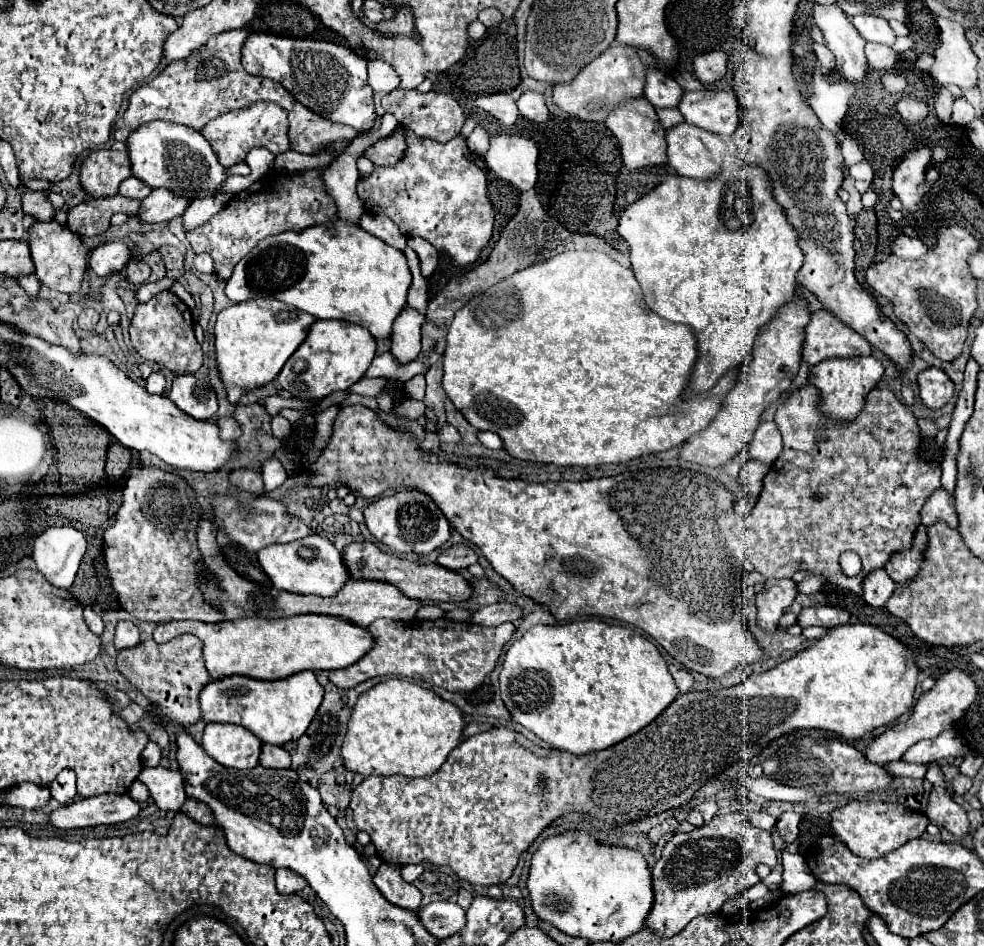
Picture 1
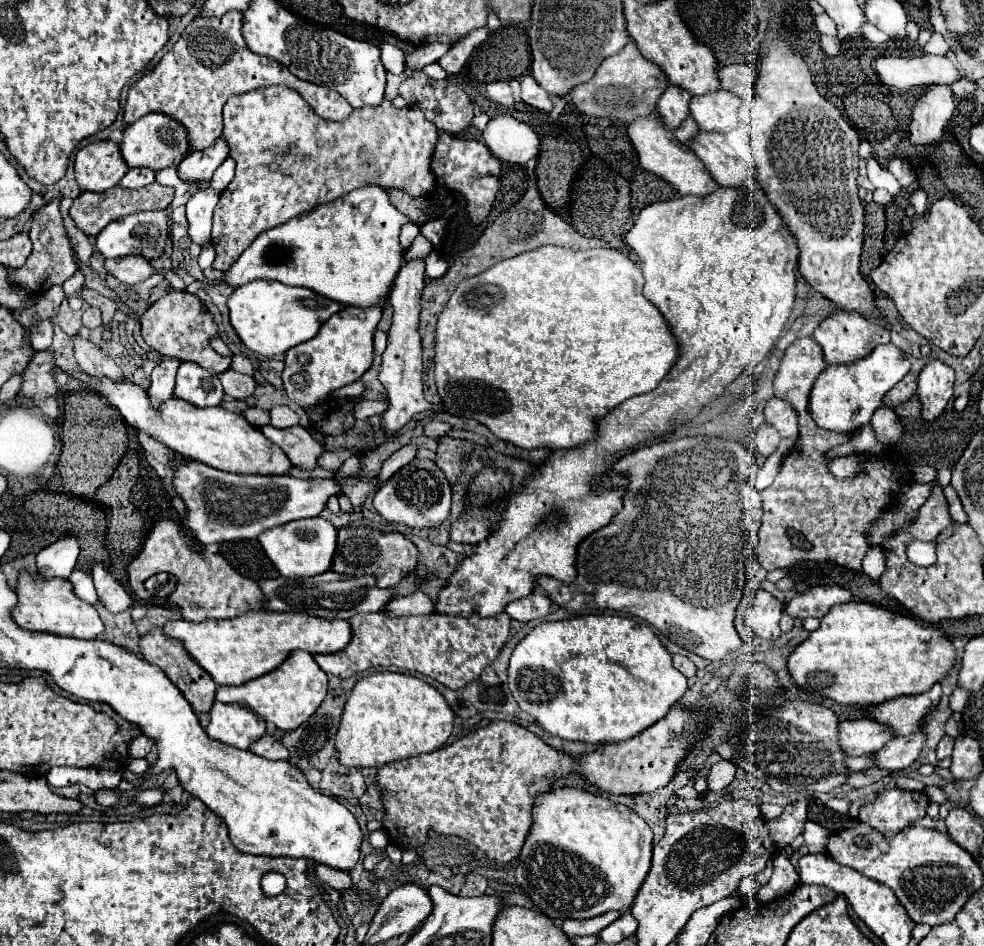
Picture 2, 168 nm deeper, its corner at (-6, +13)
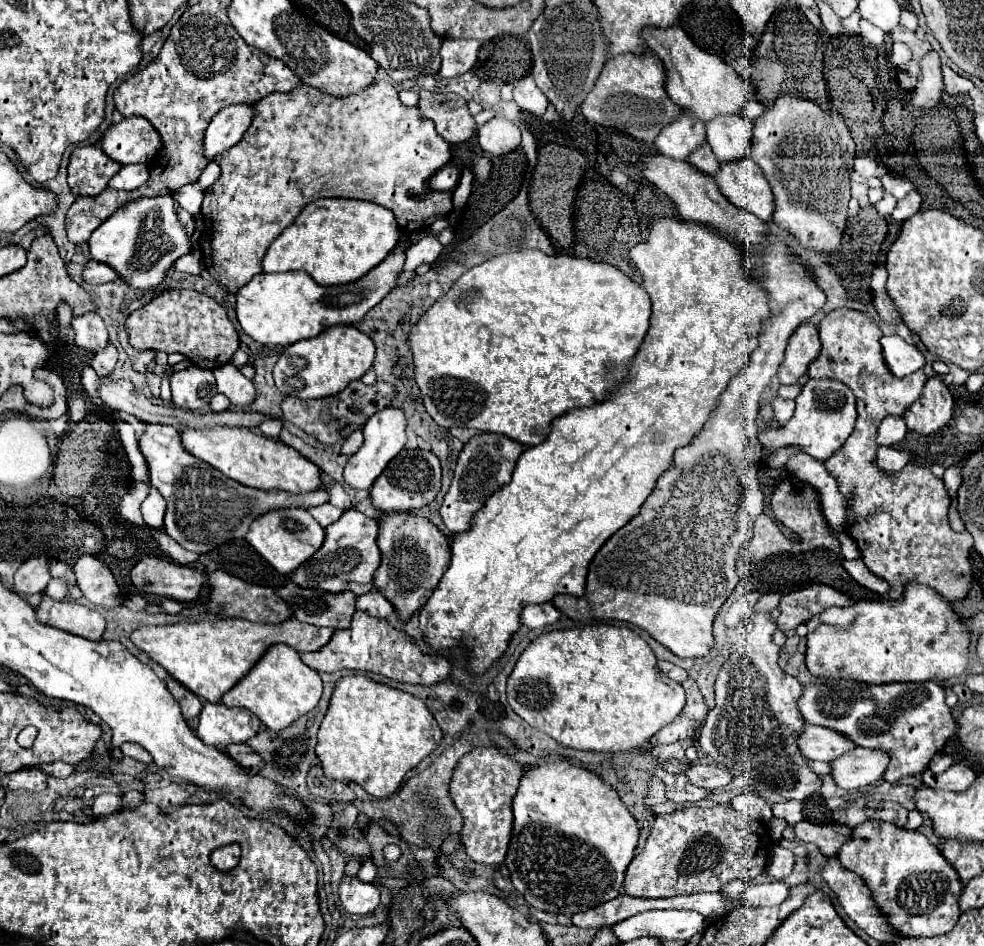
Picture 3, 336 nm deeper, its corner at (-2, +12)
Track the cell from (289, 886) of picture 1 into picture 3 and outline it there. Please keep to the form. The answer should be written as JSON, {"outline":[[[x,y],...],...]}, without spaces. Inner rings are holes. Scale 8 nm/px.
{"outline":[[[345,875],[339,883],[339,899],[347,913],[369,915],[379,907],[379,889],[373,883]]]}

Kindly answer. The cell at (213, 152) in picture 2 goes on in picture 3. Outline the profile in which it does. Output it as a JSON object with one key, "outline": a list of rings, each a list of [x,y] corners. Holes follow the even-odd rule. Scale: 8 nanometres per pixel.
{"outline":[[[245,103],[221,109],[211,119],[205,131],[205,141],[203,141],[205,159],[213,161],[219,153],[233,147],[251,125],[251,117],[253,117],[253,107]]]}

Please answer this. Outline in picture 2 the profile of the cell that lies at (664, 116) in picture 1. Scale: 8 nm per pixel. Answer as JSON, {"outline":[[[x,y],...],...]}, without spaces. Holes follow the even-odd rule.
{"outline":[[[691,118],[691,120],[687,120],[687,122],[679,128],[679,132],[675,132],[675,136],[677,136],[683,144],[687,144],[687,146],[689,146],[689,142],[691,142],[691,140],[695,140],[697,130],[699,130],[699,126],[697,126],[697,124],[695,124],[695,120]]]}

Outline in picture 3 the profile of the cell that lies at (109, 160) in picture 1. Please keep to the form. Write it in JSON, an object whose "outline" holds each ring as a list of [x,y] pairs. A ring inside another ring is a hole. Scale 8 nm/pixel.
{"outline":[[[75,147],[69,161],[67,183],[73,195],[99,195],[119,169],[121,165],[107,157],[101,147]]]}

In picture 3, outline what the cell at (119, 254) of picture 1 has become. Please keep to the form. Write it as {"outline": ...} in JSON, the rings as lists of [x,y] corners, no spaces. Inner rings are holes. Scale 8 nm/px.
{"outline":[[[171,195],[155,199],[137,199],[117,209],[89,239],[91,259],[111,265],[123,279],[137,289],[157,287],[177,257],[185,255],[191,241],[177,219],[175,199]]]}

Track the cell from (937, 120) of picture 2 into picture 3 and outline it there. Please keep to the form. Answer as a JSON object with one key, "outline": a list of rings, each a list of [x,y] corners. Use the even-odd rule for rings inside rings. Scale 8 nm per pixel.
{"outline":[[[929,51],[921,59],[921,75],[917,77],[917,87],[913,91],[913,107],[931,109],[941,101],[943,93],[943,75],[941,75],[941,61],[935,51]]]}

